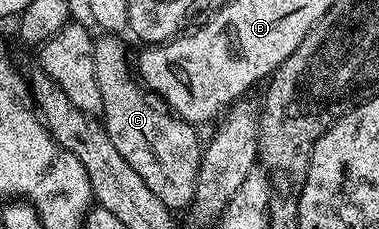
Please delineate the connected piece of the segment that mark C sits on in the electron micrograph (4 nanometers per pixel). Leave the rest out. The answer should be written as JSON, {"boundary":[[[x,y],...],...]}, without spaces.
{"boundary":[[[101,35],[93,42],[93,58],[95,59],[95,79],[99,83],[99,95],[103,95],[103,111],[100,120],[103,122],[111,142],[123,159],[135,169],[136,174],[147,183],[151,189],[172,211],[185,211],[193,204],[197,172],[201,166],[203,141],[197,138],[198,130],[188,121],[182,120],[171,112],[168,105],[157,96],[149,92],[135,76],[131,68],[131,53],[125,50],[125,45],[117,35]]]}

